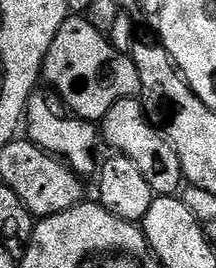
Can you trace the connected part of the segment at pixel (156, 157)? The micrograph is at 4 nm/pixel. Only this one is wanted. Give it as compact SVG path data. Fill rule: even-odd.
M128 97L115 103L115 107L111 107L111 111L107 111L105 118L99 122L99 137L104 144L106 141L113 148L110 150L114 154L131 159L131 163L143 171L143 179L151 183L154 194L173 195L183 185L179 155L164 132L145 116L140 100Z

